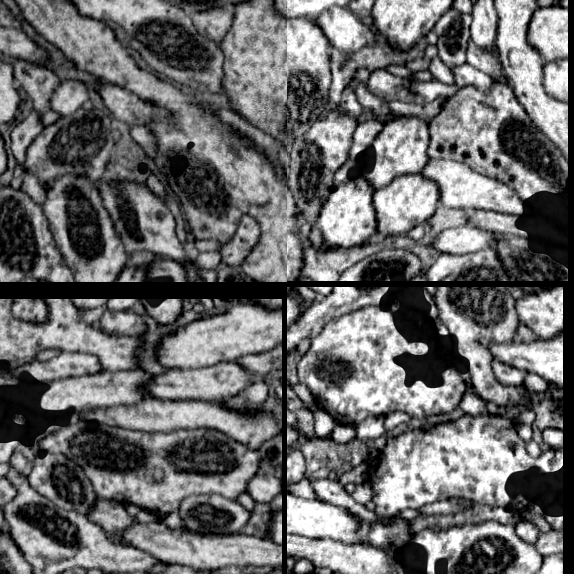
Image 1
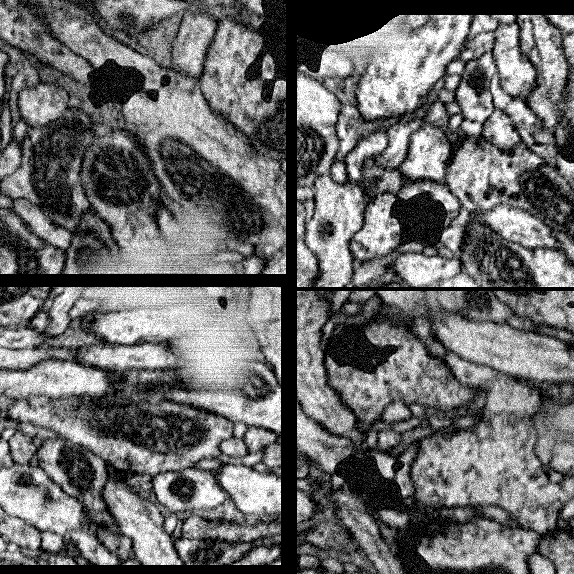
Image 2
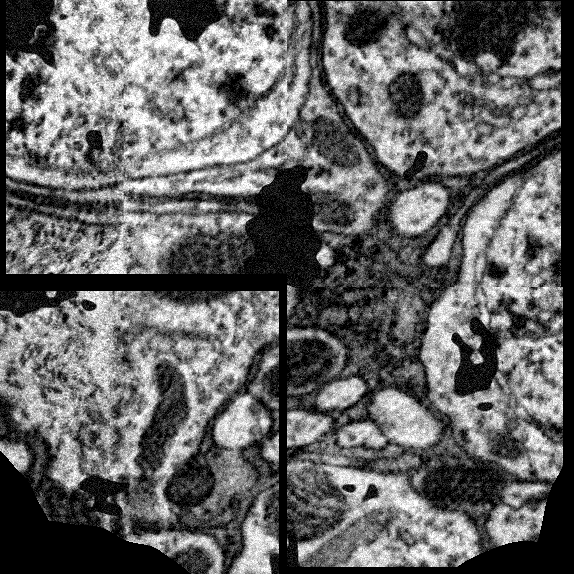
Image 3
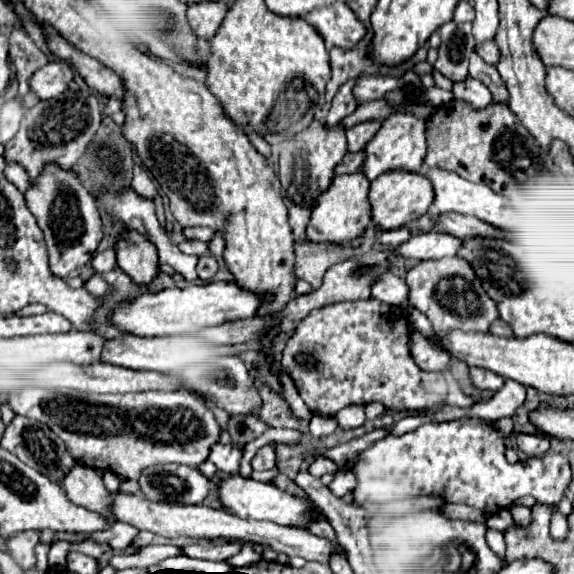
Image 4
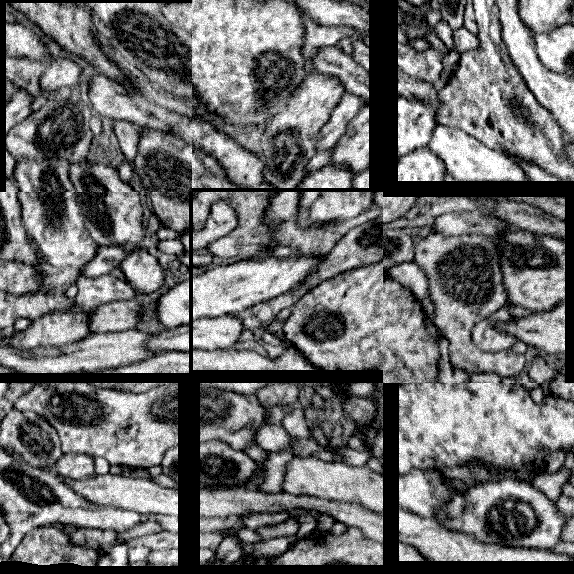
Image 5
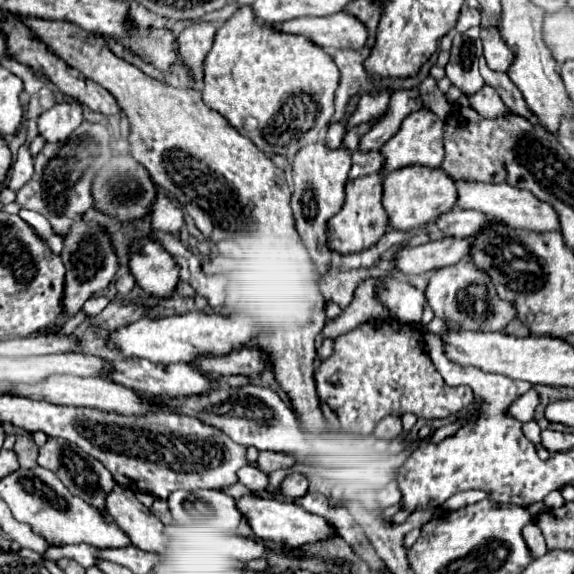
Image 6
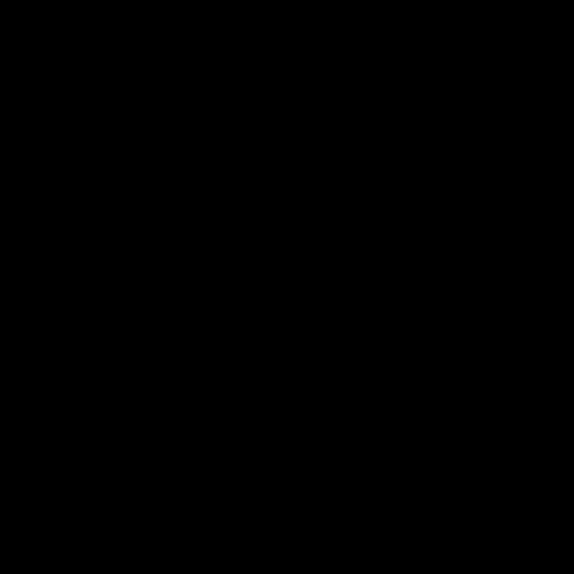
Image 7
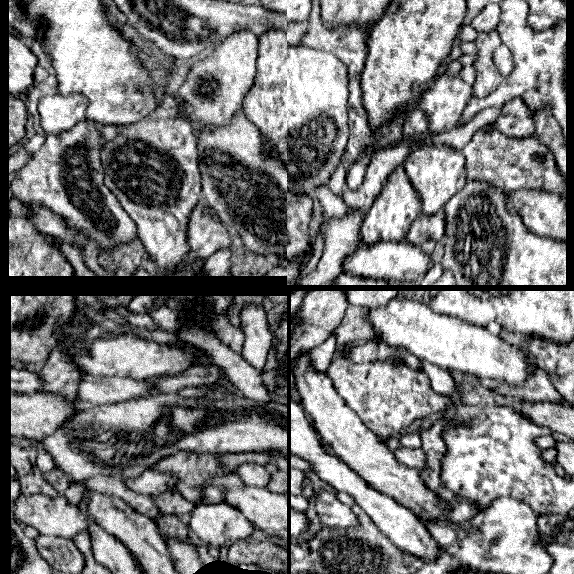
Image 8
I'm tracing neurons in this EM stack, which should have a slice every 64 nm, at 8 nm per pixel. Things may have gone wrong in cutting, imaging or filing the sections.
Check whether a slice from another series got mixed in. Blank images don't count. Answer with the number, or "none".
3

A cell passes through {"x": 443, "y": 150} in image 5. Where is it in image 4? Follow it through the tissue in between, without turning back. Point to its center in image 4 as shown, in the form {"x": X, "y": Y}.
{"x": 453, "y": 194}

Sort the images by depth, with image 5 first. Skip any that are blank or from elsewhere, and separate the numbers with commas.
5, 1, 4, 6, 2, 8

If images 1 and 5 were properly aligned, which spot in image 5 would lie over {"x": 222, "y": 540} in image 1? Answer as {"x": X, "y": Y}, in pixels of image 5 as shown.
{"x": 224, "y": 491}

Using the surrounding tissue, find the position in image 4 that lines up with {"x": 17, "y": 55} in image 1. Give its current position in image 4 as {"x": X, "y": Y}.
{"x": 9, "y": 29}

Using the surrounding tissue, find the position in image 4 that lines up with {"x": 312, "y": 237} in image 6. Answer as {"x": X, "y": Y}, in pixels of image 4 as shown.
{"x": 298, "y": 225}

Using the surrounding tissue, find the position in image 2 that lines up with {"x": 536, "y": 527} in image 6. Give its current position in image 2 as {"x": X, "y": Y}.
{"x": 544, "y": 556}

